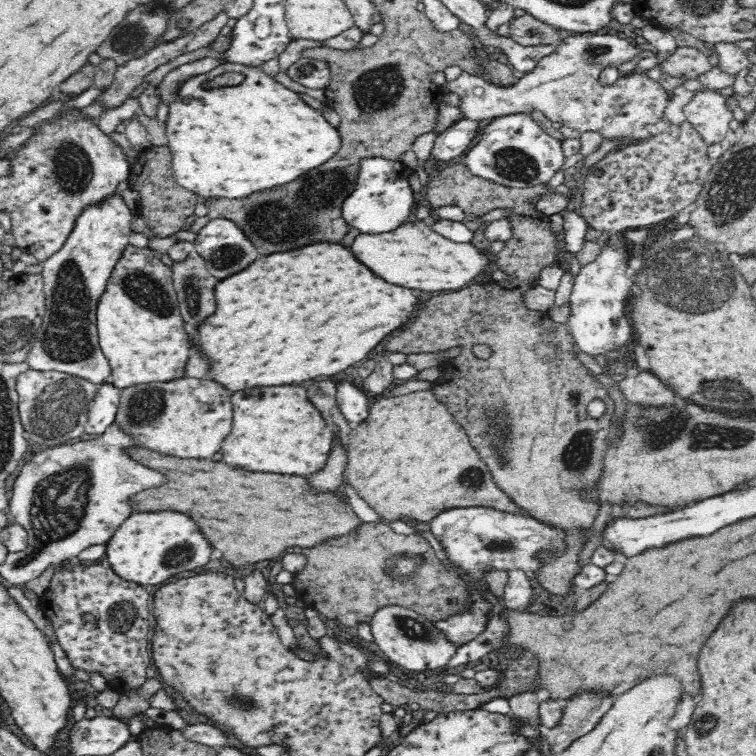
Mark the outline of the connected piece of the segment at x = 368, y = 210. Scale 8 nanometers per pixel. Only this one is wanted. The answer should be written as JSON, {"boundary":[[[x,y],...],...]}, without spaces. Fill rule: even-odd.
{"boundary":[[[382,157],[366,159],[361,164],[362,172],[358,186],[344,204],[344,218],[350,226],[368,232],[388,232],[406,222],[413,210],[416,196],[409,186],[408,177],[413,172],[398,161],[382,160]]]}

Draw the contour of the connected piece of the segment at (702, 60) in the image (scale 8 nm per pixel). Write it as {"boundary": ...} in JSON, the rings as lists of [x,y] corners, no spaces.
{"boundary":[[[678,47],[674,53],[662,60],[656,69],[678,80],[696,80],[698,76],[712,70],[712,64],[704,53],[694,47]]]}

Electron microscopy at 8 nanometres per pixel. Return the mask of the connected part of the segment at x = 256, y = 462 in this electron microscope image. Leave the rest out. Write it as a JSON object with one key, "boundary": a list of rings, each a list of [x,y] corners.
{"boundary":[[[274,385],[266,388],[250,388],[234,394],[234,424],[232,432],[224,438],[222,454],[224,462],[240,466],[244,470],[308,476],[326,468],[326,462],[332,452],[332,442],[334,442],[332,432],[328,430],[320,412],[306,396],[304,387]]]}

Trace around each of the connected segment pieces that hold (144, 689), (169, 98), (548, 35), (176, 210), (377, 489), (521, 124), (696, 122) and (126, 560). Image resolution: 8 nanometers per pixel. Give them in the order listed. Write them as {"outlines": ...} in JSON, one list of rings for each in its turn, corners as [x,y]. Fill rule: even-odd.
{"outlines":[[[[147,678],[138,689],[128,690],[119,694],[118,702],[112,709],[113,715],[120,720],[129,720],[134,714],[146,712],[152,706],[152,696],[164,688],[162,681]]],[[[204,57],[182,64],[168,72],[159,84],[162,104],[168,106],[174,104],[180,98],[180,89],[185,82],[195,76],[210,72],[216,66],[218,66],[217,60],[213,57]]],[[[528,14],[521,18],[512,18],[508,23],[512,33],[511,38],[524,46],[557,44],[562,41],[558,29]]],[[[168,145],[151,146],[131,159],[129,183],[133,190],[142,195],[140,216],[152,234],[159,238],[175,236],[177,232],[184,230],[185,220],[195,213],[197,204],[195,192],[188,192],[177,184],[172,159],[172,151]]],[[[432,389],[399,396],[388,393],[382,395],[370,406],[368,418],[358,428],[354,426],[350,434],[350,454],[346,468],[350,484],[386,520],[400,520],[412,516],[429,522],[440,510],[454,506],[484,506],[519,513],[511,504],[510,497],[492,480],[490,469],[480,460],[478,452],[470,444],[470,438],[460,424],[461,421],[454,418],[449,405]]],[[[529,113],[495,117],[482,138],[465,154],[467,168],[473,176],[500,184],[504,188],[546,186],[566,162],[563,140],[544,132]]],[[[715,90],[697,91],[683,107],[686,121],[708,146],[724,140],[729,129],[728,123],[733,119],[732,111],[725,105],[725,99]]],[[[170,510],[136,512],[126,524],[122,524],[122,528],[118,528],[106,546],[106,560],[122,578],[151,585],[160,584],[178,572],[208,564],[214,550],[192,516]]]]}

